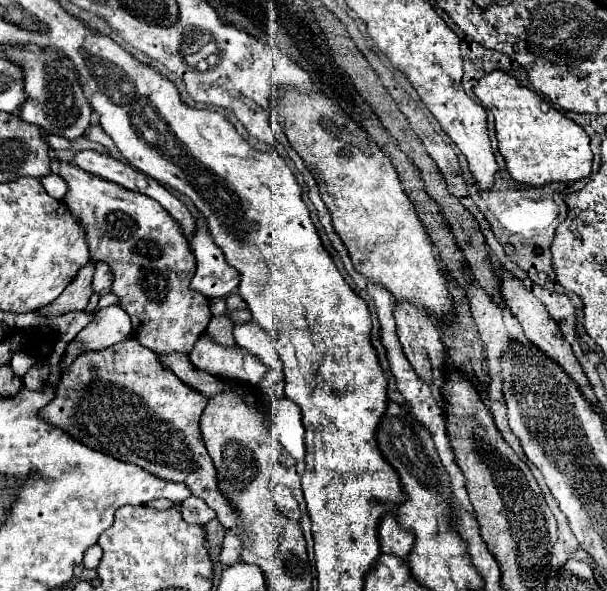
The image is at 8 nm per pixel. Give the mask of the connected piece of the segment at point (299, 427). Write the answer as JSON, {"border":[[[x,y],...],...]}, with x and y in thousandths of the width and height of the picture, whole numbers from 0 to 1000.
{"border":[[[456,675],[450,699],[450,726],[460,736],[460,750],[486,780],[502,773],[502,726],[496,716],[493,689],[479,675]]]}

